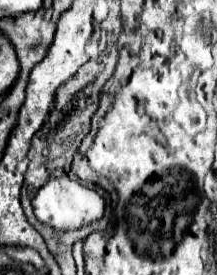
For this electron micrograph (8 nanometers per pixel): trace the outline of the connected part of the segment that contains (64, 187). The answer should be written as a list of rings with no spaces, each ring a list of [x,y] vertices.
[[[61,175],[61,177],[49,177],[47,183],[37,191],[33,199],[33,209],[37,219],[45,225],[51,225],[53,229],[79,229],[87,223],[97,221],[103,215],[105,201],[97,191],[81,185],[77,179]]]

